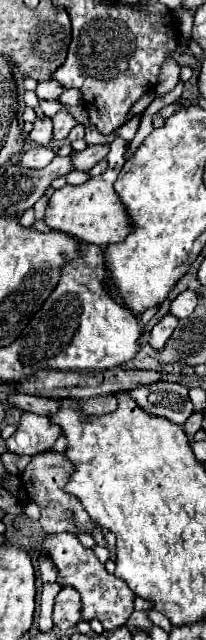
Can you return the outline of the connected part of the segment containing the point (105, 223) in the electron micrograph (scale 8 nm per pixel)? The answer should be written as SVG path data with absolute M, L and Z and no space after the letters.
M116 136L110 144L110 154L106 157L110 166L104 174L94 176L86 180L82 186L64 186L56 190L50 196L50 204L44 216L44 222L58 232L72 234L84 242L98 244L98 246L108 246L114 242L124 240L132 232L132 220L128 218L128 212L124 210L124 204L118 200L120 196L114 190L114 182L118 178L118 172L124 166L124 152L126 152L126 140Z

